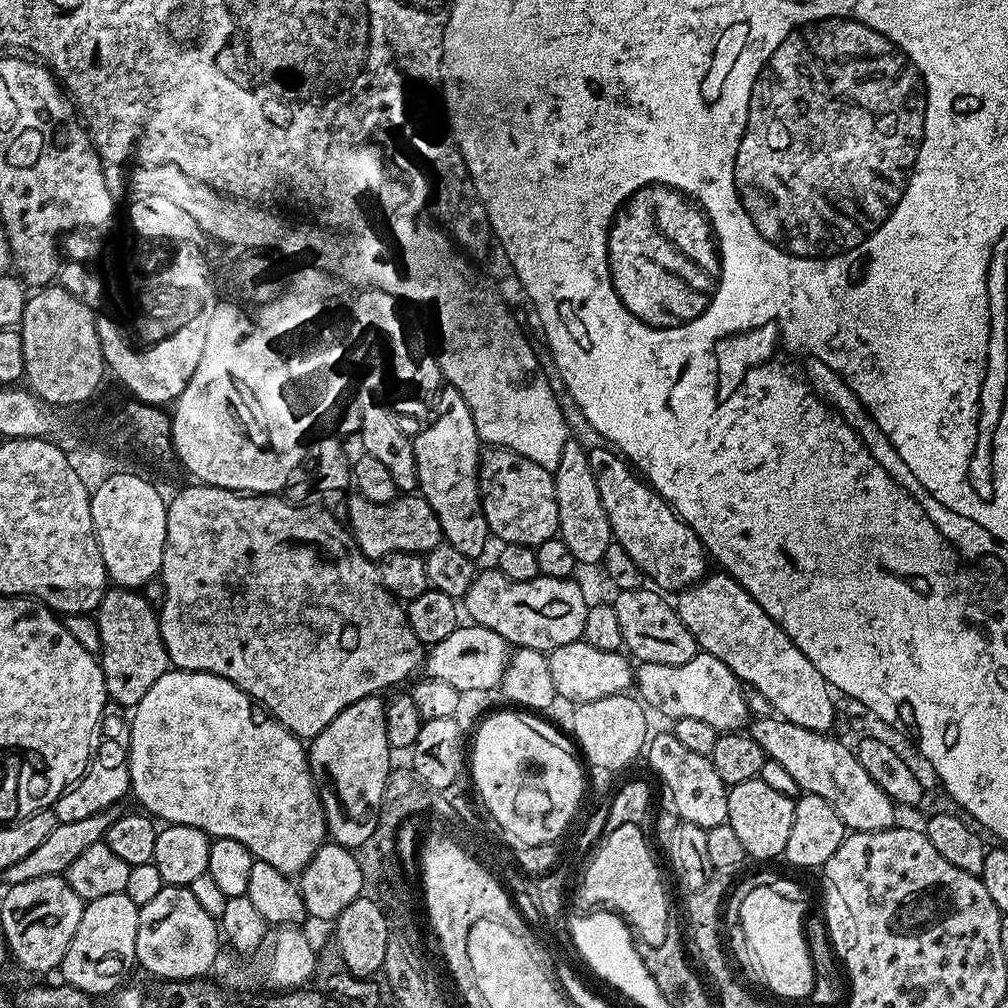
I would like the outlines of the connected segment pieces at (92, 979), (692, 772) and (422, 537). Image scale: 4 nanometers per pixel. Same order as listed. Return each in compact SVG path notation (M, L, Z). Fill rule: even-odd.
M125 892L87 901L78 930L74 930L74 938L70 938L70 946L58 969L59 975L64 975L63 983L87 992L92 998L115 993L125 983L124 975L136 964L139 913L140 905L130 902Z
M664 730L655 736L656 733L647 741L646 757L649 766L668 787L672 804L680 815L677 817L683 822L694 822L694 826L707 829L725 823L728 818L728 788L722 778L718 778L718 770L714 770L711 759L686 750L686 746L682 746L682 742L678 742L671 731Z
M359 494L349 495L348 498L346 524L350 535L356 541L360 553L373 562L379 562L386 554L395 552L427 554L444 540L444 531L434 510L419 494L400 494L389 504L375 504Z

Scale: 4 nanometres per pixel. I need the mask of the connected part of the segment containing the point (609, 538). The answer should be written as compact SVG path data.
M569 439L562 450L562 462L558 462L554 473L556 481L556 497L558 498L559 539L570 546L577 565L599 565L604 559L606 550L614 542L612 527L606 518L606 510L602 510L602 498L598 494L598 486L588 461L589 449L583 448L579 442Z

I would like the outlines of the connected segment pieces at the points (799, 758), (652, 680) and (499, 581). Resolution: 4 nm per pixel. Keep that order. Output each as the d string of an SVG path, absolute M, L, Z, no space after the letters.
M775 714L755 717L747 725L746 732L747 735L754 738L754 742L758 742L758 746L762 746L767 759L779 762L793 776L794 782L798 782L801 793L817 796L830 802L830 806L834 806L838 818L842 818L845 829L854 832L877 832L893 827L897 823L897 805L876 785L874 778L870 778L870 774L866 774L866 769L862 767L862 762L858 762L855 751L849 745L847 748L842 741L835 740L835 735L806 730L806 726L794 726L794 722L782 720Z
M697 651L690 662L682 662L678 666L637 663L634 668L634 688L639 699L653 713L661 712L668 716L669 721L699 718L701 722L714 726L717 733L723 734L741 731L750 720L744 684L732 673L730 666L726 666L726 662L718 662L718 658L709 652Z
M498 570L491 571L481 571L462 599L463 611L471 623L494 630L516 648L533 648L545 654L583 637L590 600L584 597L575 579L539 575L530 582L514 582Z

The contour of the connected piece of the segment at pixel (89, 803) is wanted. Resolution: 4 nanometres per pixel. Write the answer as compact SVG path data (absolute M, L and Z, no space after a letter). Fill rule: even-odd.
M105 703L104 715L98 725L98 739L94 744L92 759L84 777L77 780L67 792L57 798L54 805L57 821L79 822L82 818L90 818L90 814L98 814L107 808L115 808L120 799L129 795L132 787L130 778L130 734L132 725L126 710L120 704Z

